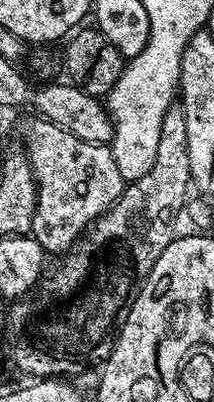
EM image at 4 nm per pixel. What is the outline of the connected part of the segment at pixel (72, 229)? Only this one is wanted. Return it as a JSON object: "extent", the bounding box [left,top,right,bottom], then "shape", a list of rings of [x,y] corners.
{"extent":[23,121,126,255],"shape":[[[35,121],[24,130],[25,147],[23,146],[28,168],[36,180],[36,211],[31,237],[36,238],[41,248],[49,255],[59,255],[61,252],[67,252],[79,240],[81,234],[120,199],[126,183],[122,172],[118,172],[111,145],[83,142],[78,140],[78,136],[66,132],[52,122]]]}

